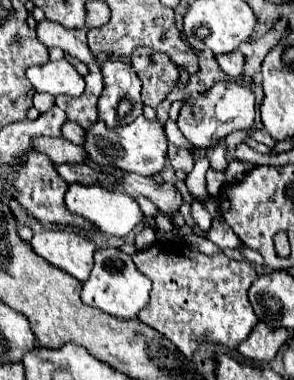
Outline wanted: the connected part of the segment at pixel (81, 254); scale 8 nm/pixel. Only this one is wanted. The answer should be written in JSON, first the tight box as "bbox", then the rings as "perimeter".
{"bbox":[31,231,95,283],"perimeter":[[[43,231],[31,239],[33,251],[55,265],[57,269],[73,275],[85,283],[93,267],[95,243],[73,231]]]}

